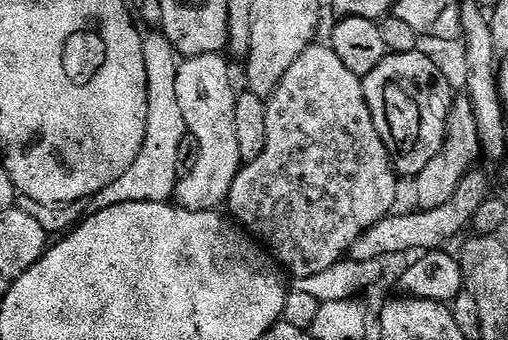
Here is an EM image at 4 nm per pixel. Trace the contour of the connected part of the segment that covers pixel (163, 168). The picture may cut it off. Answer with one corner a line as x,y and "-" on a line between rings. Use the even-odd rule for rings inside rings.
156,67
147,69
149,82
149,104
147,105
147,133
143,141
143,149
139,149
139,157
135,157
135,165
119,177
107,189
95,193
88,200
90,212
111,209
111,205
124,203
163,203
174,198
177,184
177,166
179,165
179,145
183,145
183,137
187,134
185,114
179,107
179,96
176,92
177,67

